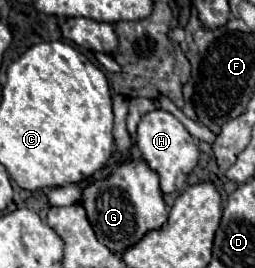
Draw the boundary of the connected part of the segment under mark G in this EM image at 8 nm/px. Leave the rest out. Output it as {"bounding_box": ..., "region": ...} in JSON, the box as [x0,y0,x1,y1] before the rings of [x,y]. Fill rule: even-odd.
{"bounding_box":[81,157,167,251],"region":[[[129,157],[107,177],[95,179],[81,193],[81,205],[87,211],[87,219],[97,235],[97,239],[111,251],[135,245],[147,231],[159,229],[167,221],[167,205],[159,187],[159,175],[149,167],[145,159]]]}

